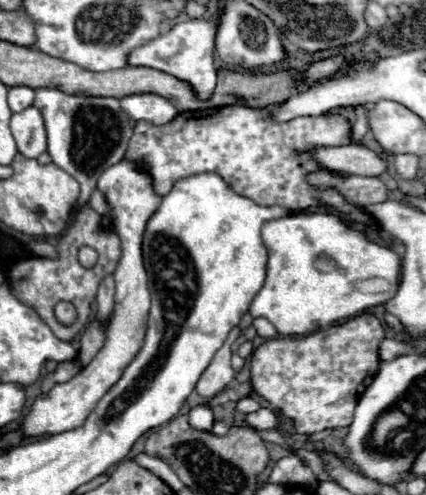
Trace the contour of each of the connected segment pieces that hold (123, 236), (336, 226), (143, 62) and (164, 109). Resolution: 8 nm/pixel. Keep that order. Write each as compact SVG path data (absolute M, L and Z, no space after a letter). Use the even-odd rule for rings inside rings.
M122 160L102 172L98 180L98 190L104 194L110 206L114 232L118 234L122 244L122 256L114 270L116 306L114 306L114 318L108 324L108 340L102 346L102 350L96 354L96 358L86 368L82 368L72 380L56 384L50 392L40 394L34 400L30 412L22 418L22 422L16 428L24 438L52 436L52 434L60 434L82 426L82 422L94 410L98 400L110 390L114 382L118 382L118 378L122 376L122 370L134 360L134 356L142 348L148 310L150 310L148 276L142 262L142 238L144 238L146 222L150 220L154 210L158 210L158 202L162 202L162 196L156 194L152 184L154 182L150 174L146 170L140 170L140 164L134 160Z
M290 214L262 226L268 250L268 274L262 290L250 304L250 316L268 318L280 336L304 336L338 320L352 318L390 300L400 286L400 258L378 246L362 232L342 222L338 214ZM382 278L380 292L362 292L356 284Z
M216 8L212 12L212 16L208 16L208 18L186 20L186 22L176 24L170 32L136 48L128 56L128 64L166 72L166 74L186 82L194 90L198 100L202 100L202 102L210 100L214 94L214 88L216 88L216 80L218 80L218 72L214 66L214 34L218 30L218 14L222 14L222 10Z
M136 94L136 96L124 96L120 100L122 110L134 120L144 120L156 126L168 124L178 116L178 110L174 110L174 106L158 96L158 94Z

